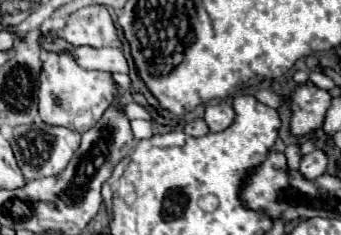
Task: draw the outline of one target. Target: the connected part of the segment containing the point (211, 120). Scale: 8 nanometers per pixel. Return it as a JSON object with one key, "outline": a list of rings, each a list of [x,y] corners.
{"outline":[[[227,102],[209,104],[205,110],[205,122],[211,132],[221,132],[221,130],[229,128],[233,124],[233,120],[235,120],[235,110]]]}

